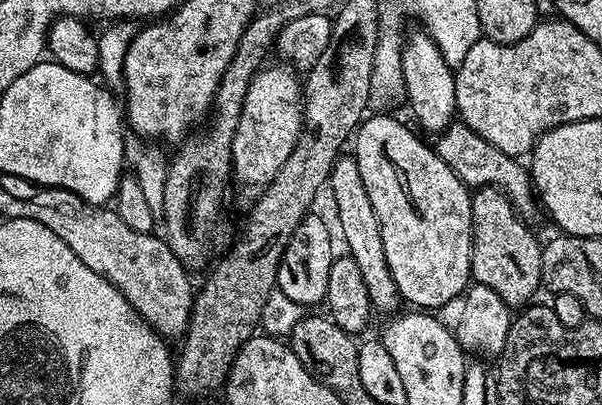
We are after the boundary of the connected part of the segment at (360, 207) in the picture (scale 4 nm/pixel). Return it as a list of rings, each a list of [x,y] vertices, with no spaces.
[[[342,154],[335,160],[330,170],[329,192],[334,199],[334,212],[338,215],[342,240],[346,243],[345,251],[356,258],[356,266],[360,266],[360,275],[364,277],[364,286],[368,286],[373,311],[397,313],[398,304],[403,303],[403,298],[392,278],[392,270],[388,270],[388,258],[384,258],[384,242],[380,238],[380,222],[376,218],[376,210],[372,210],[372,201],[368,198],[368,190],[364,190],[364,181],[360,178],[353,155]]]

